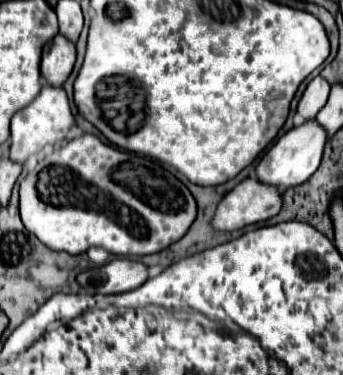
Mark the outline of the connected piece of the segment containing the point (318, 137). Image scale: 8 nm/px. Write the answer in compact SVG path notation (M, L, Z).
M307 121L307 125L299 125L291 131L287 131L281 139L277 139L277 143L261 157L259 165L255 167L257 173L257 181L265 183L265 185L273 185L279 191L285 191L289 187L297 187L303 185L319 167L321 155L323 155L323 145L325 145L327 137L325 133L319 129L319 125L315 125L313 121Z

